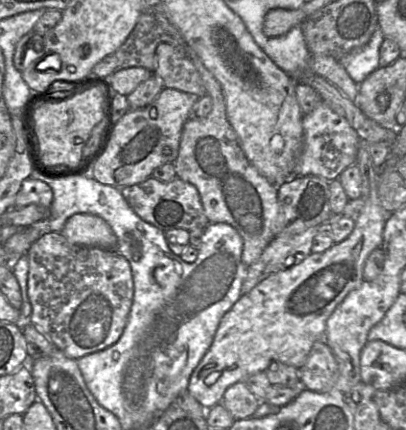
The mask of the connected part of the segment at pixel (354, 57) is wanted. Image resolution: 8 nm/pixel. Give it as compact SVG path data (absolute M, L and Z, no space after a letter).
M378 27L365 46L342 56L338 60L354 83L361 84L380 67L379 52L384 38L384 34Z

